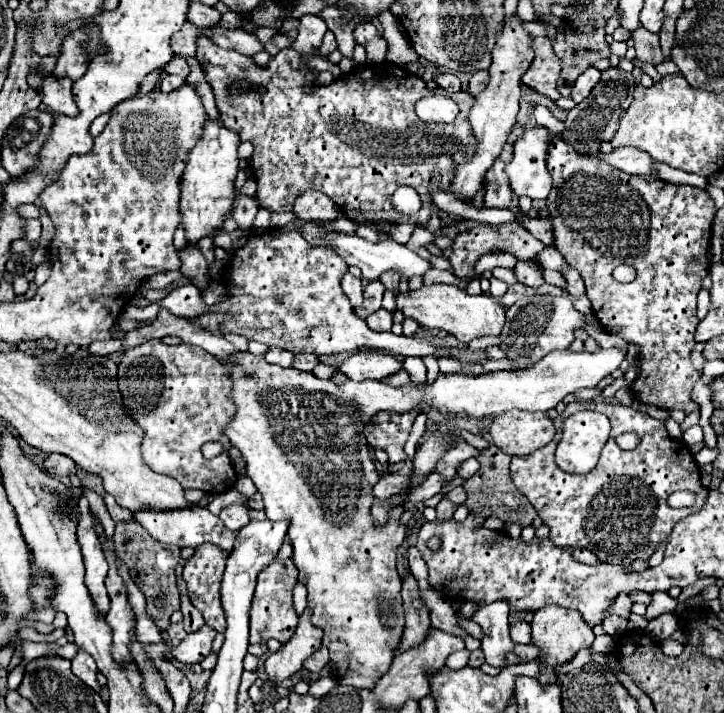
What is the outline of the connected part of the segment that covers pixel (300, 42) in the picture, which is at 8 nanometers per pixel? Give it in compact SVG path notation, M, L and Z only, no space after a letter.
M302 16L298 26L298 36L294 42L294 50L302 56L318 56L318 48L322 44L322 36L326 34L326 22L318 16Z

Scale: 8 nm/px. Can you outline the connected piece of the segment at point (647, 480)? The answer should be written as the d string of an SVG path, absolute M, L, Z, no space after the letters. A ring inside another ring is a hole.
M574 402L554 420L554 426L556 438L548 446L528 458L512 458L510 476L518 492L532 502L544 524L550 526L550 538L556 546L586 548L596 554L600 562L628 566L638 558L648 560L658 544L670 536L676 522L704 506L708 488L700 484L700 468L690 448L682 440L672 440L668 436L664 422L622 404ZM578 410L596 410L608 416L612 430L600 454L600 462L592 472L566 474L556 466L554 450L560 440L562 422ZM630 430L638 432L642 438L636 452L624 452L614 442L618 434ZM678 490L696 494L694 506L682 510L670 508L668 496Z

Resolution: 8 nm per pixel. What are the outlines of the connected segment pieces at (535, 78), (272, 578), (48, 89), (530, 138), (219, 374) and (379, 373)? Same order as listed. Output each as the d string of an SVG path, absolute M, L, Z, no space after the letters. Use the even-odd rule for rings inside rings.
M534 38L534 52L536 58L522 76L522 84L556 102L560 96L556 90L556 78L560 76L560 62L556 62L556 54L552 54L550 38Z
M272 560L264 572L258 574L256 592L250 608L250 644L264 644L270 638L288 642L298 626L298 614L292 606L292 590L298 582L298 570L292 560Z
M34 70L28 74L28 84L40 94L42 102L50 106L56 114L76 116L78 108L72 98L72 80L70 78L54 78L48 74L46 78L40 74L40 70Z
M526 128L524 136L514 144L514 158L510 164L506 164L506 174L510 176L510 188L516 196L528 196L532 200L548 198L548 192L552 188L552 176L546 170L546 152L550 138L552 134L544 128Z
M148 340L124 352L118 366L118 386L124 398L126 410L146 430L142 456L152 470L158 474L176 478L184 488L198 488L198 490L204 490L206 494L218 494L218 492L222 494L234 488L238 474L228 456L228 450L232 448L232 444L226 438L224 430L228 422L234 418L236 406L232 402L232 382L228 378L228 368L218 358L214 358L200 346L192 346L184 342L178 346L168 346L162 340ZM210 440L220 440L226 448L214 460L206 460L200 452L202 444Z
M364 350L348 356L340 362L338 370L346 374L354 382L362 380L384 380L392 374L396 374L402 368L402 362L396 360L390 354L384 354L380 350Z

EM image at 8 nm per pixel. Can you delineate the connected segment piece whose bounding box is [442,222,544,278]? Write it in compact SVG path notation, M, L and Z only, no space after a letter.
M506 222L506 224L482 224L478 228L472 228L470 232L462 232L454 238L452 246L442 250L442 256L450 262L454 276L458 278L478 278L474 274L474 264L478 262L480 256L484 254L492 254L492 252L510 252L514 254L518 260L530 262L536 258L536 254L540 254L540 248L544 248L544 244L540 240L536 240L524 226L520 226L518 222Z

